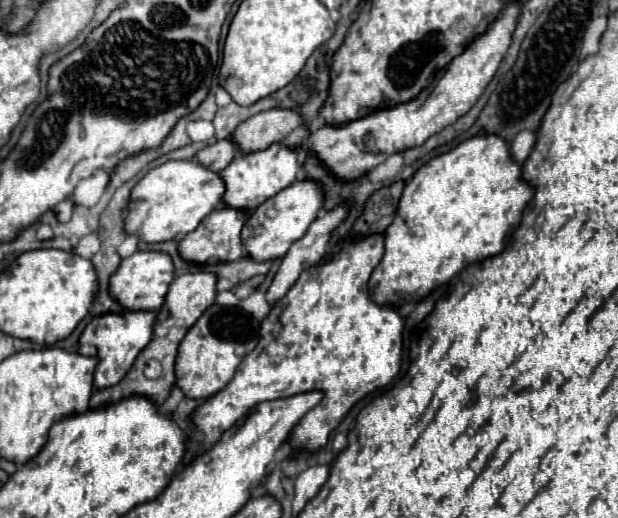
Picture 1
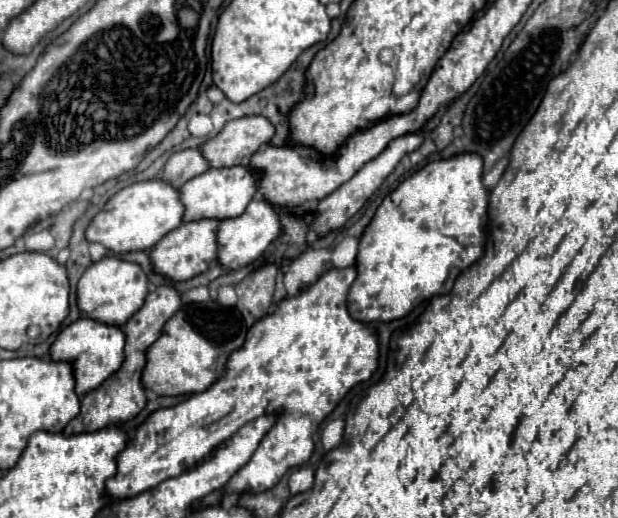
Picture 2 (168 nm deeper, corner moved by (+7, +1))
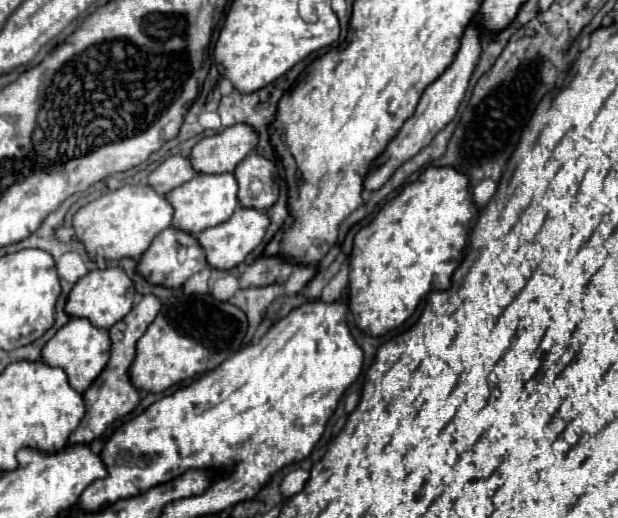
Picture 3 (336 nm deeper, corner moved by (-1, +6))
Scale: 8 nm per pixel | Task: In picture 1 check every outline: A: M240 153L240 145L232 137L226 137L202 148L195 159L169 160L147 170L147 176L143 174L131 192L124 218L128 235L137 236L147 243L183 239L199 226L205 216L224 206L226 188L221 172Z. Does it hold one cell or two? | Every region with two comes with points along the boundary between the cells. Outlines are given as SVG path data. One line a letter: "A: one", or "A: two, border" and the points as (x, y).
A: two, border (195, 159), (206, 167), (214, 168), (220, 172)

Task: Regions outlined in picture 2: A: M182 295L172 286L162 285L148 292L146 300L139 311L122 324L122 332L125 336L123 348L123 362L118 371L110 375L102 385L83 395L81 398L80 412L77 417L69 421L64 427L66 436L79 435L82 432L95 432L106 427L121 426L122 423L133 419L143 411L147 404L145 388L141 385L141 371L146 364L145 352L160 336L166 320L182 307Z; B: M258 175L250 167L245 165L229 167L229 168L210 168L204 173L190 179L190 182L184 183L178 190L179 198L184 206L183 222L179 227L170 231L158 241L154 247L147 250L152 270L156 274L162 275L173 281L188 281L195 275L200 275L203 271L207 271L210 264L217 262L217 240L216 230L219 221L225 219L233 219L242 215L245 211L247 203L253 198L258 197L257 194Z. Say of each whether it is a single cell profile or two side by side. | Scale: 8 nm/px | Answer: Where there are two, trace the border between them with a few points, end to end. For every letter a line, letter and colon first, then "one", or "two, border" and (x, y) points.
A: one
B: two, border (218, 221), (211, 218), (201, 218), (183, 222)

